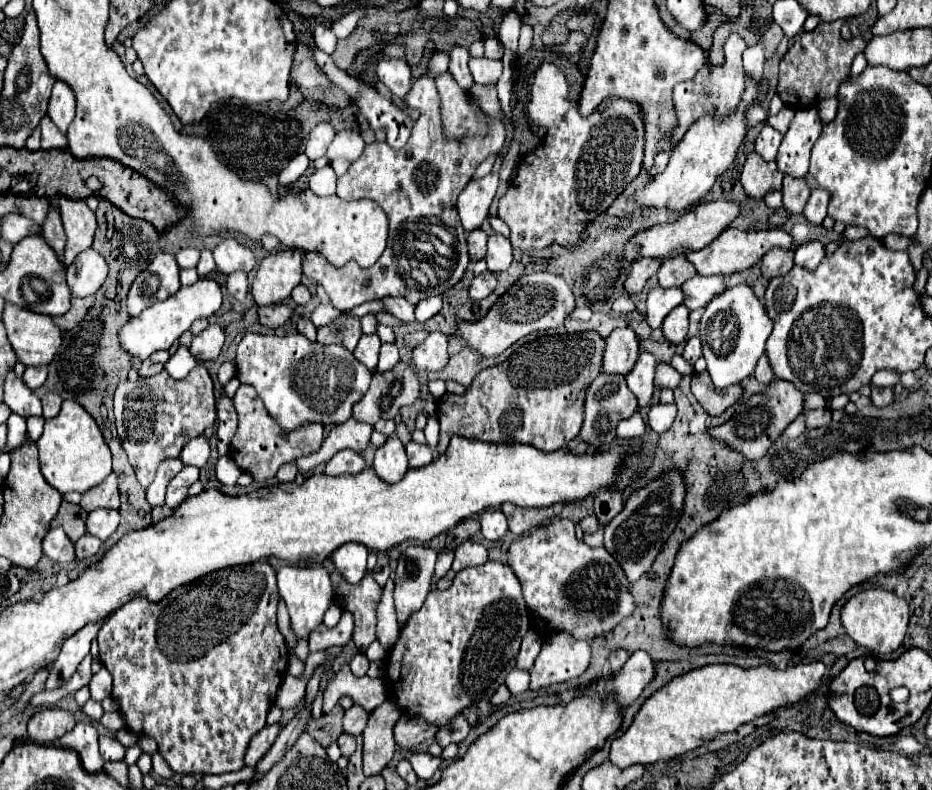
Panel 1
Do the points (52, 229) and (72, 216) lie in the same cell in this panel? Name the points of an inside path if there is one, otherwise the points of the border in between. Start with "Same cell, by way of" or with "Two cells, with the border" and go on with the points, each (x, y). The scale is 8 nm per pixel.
Two cells, with the border (54, 205), (58, 207), (60, 215), (62, 216), (62, 223), (66, 234), (66, 246), (64, 247), (64, 258), (62, 259)

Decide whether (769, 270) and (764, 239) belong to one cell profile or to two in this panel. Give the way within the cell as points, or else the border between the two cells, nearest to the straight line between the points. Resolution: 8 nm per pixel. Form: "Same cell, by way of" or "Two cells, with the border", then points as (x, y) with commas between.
Two cells, with the border (760, 264), (761, 260), (763, 259), (763, 256), (765, 256), (765, 254), (767, 254), (769, 250), (781, 249), (784, 251), (790, 251)

